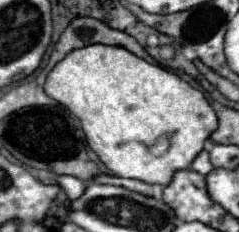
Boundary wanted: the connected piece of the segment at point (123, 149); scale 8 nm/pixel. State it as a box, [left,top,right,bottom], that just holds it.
[45,45,217,187]

